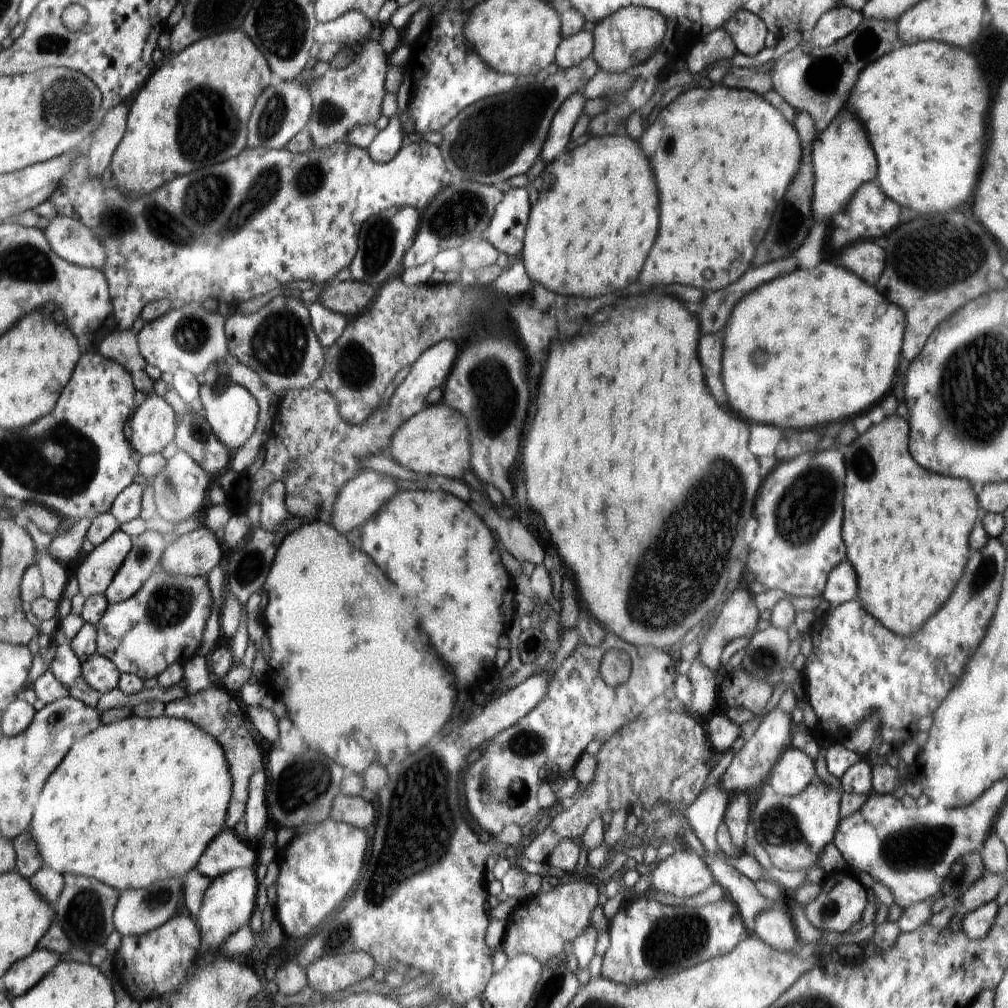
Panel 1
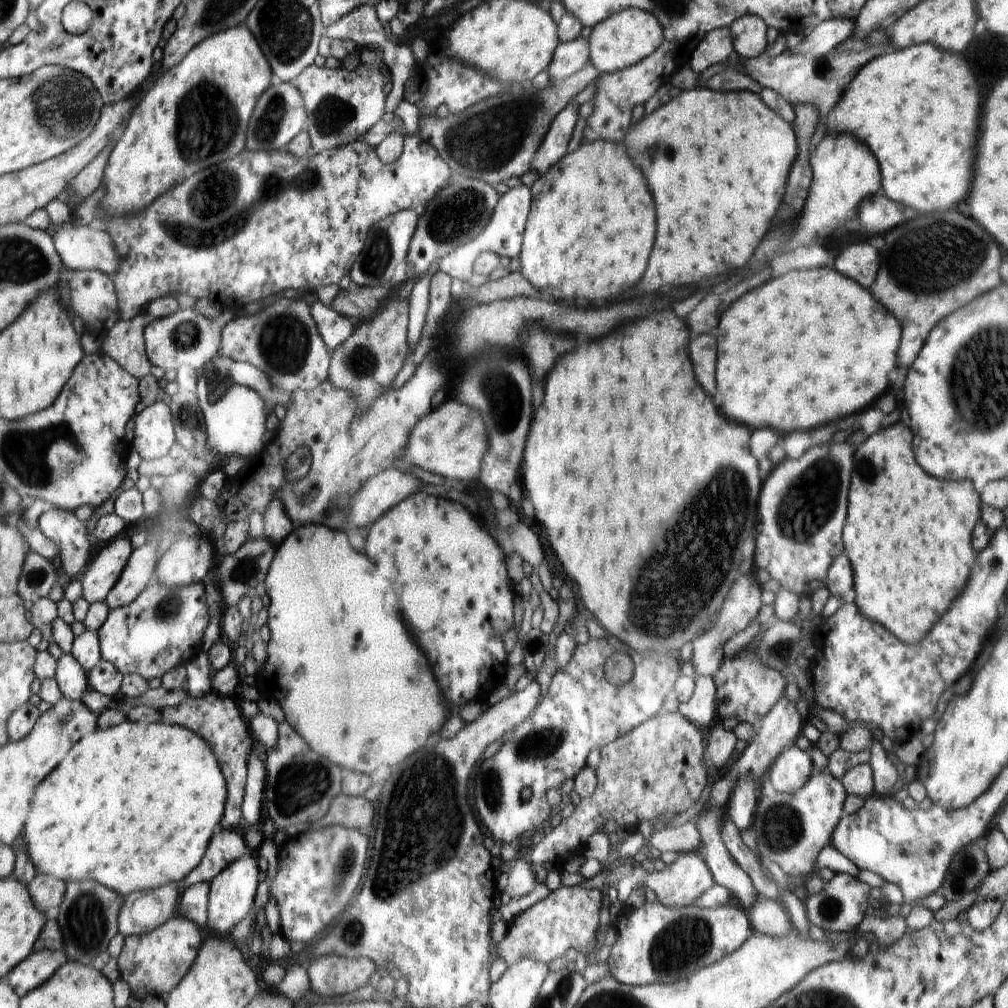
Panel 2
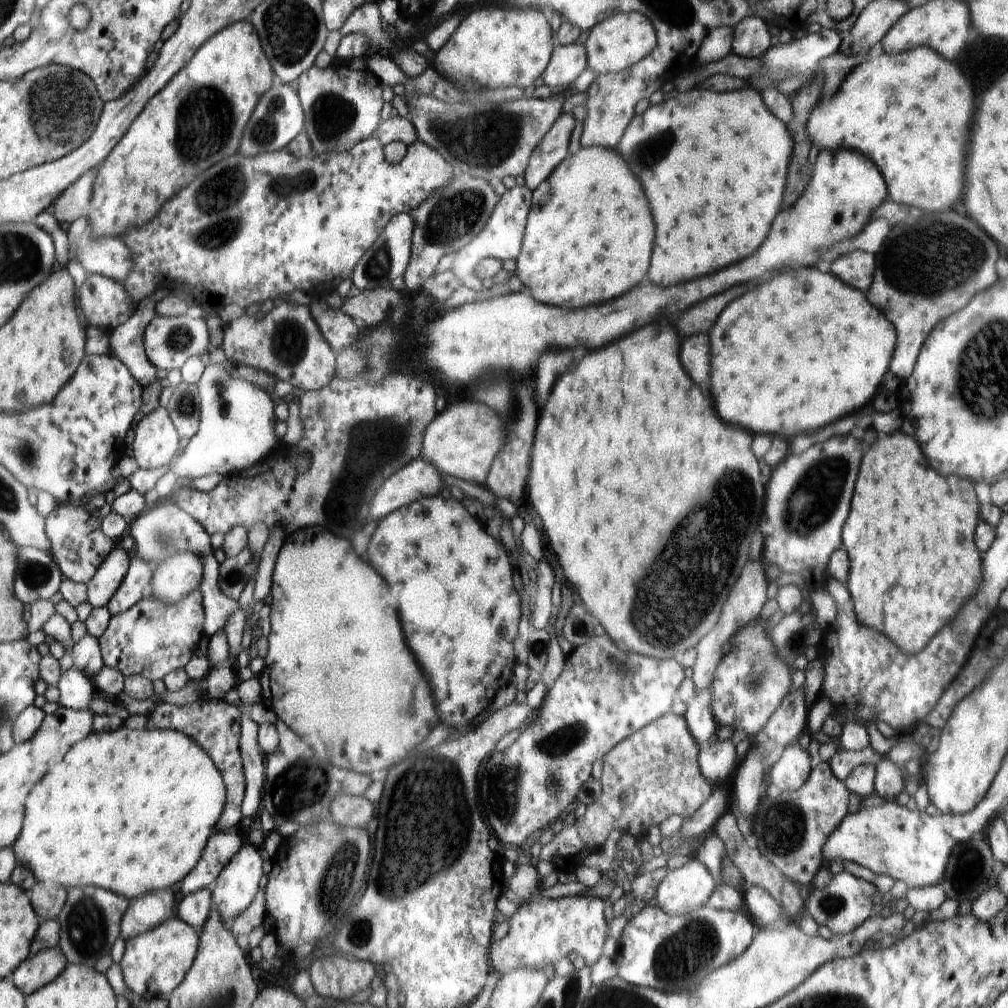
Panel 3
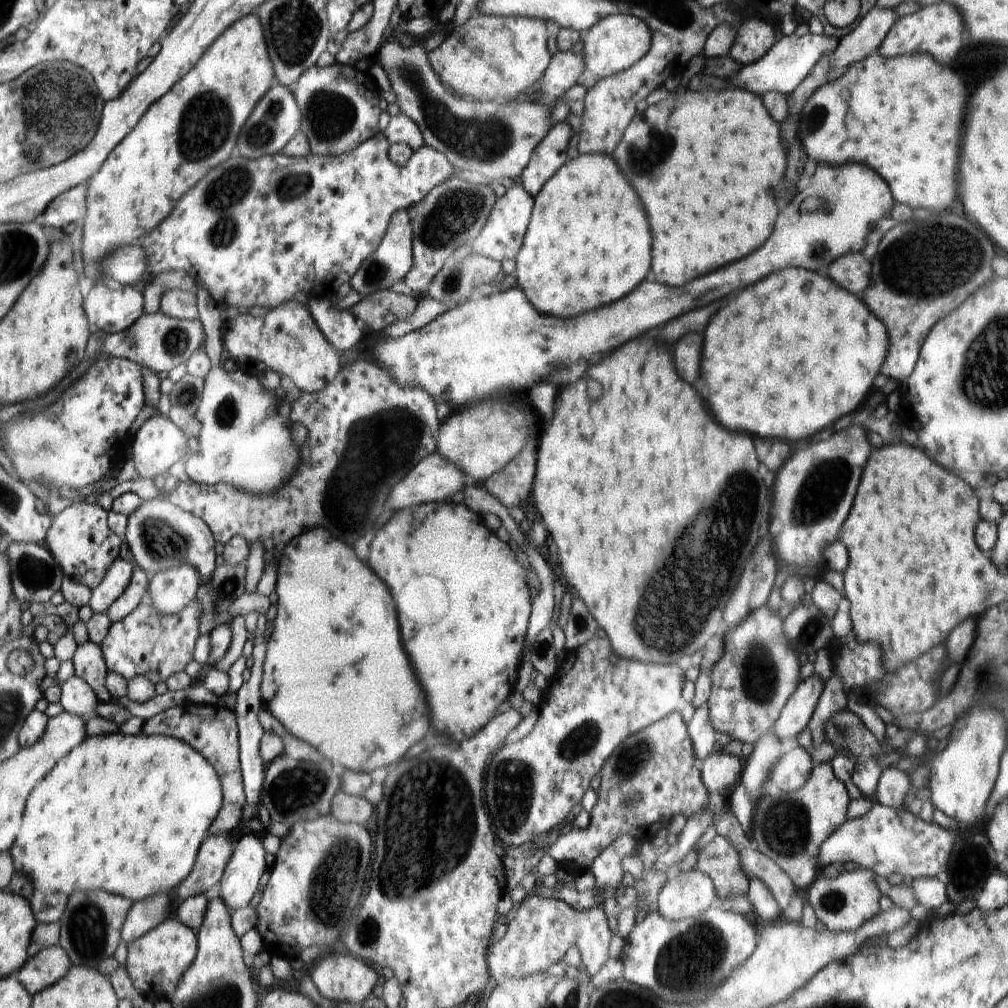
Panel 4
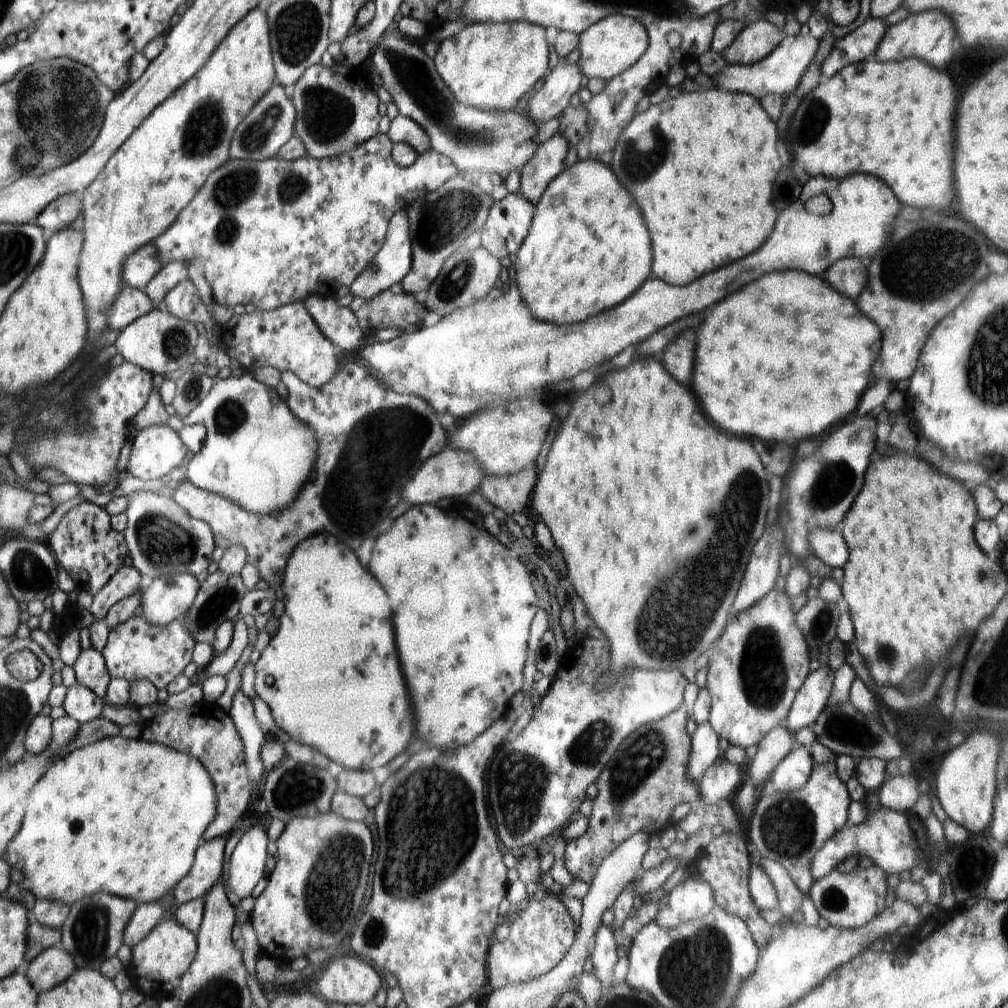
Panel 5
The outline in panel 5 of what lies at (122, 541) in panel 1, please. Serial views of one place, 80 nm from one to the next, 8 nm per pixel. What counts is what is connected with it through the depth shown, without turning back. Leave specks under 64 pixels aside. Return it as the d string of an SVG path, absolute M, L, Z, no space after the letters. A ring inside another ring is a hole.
M122 566L120 570L107 582L107 585L93 596L89 611L97 621L104 619L108 611L119 600L138 595L146 580L134 566Z

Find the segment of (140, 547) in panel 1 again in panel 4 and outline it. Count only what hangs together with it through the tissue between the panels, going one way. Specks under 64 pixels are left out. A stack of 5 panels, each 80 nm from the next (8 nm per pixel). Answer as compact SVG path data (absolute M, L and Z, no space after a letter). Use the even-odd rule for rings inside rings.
M136 566L129 586L106 612L112 623L128 618L140 606L140 600L146 592L146 586L148 586L148 578L146 578L144 571Z

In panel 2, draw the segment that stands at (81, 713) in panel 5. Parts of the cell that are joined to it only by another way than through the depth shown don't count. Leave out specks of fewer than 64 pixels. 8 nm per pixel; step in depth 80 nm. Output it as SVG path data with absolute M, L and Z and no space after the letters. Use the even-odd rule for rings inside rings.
M71 654L57 660L54 679L63 697L69 701L81 701L82 695L90 688L86 673Z

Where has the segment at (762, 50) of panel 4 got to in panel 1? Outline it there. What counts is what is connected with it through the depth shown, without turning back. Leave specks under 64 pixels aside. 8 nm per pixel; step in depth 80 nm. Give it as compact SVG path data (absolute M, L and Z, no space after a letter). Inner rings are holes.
M743 8L727 19L722 29L730 33L738 53L756 56L765 47L767 28L764 21Z

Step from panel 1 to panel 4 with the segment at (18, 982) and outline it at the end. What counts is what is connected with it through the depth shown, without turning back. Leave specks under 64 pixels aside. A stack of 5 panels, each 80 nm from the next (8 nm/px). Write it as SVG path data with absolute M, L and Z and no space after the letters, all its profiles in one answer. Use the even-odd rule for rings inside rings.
M58 944L42 949L30 958L17 974L18 980L35 995L64 978L72 966L69 953Z

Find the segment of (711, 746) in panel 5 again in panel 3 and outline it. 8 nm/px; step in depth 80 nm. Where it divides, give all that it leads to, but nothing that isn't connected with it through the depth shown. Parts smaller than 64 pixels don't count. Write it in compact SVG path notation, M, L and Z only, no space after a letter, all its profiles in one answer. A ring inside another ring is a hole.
M708 688L701 693L697 693L692 702L687 704L687 712L683 716L692 736L697 740L699 748L706 742L710 744L712 739L716 737L718 730L710 705L711 692Z

